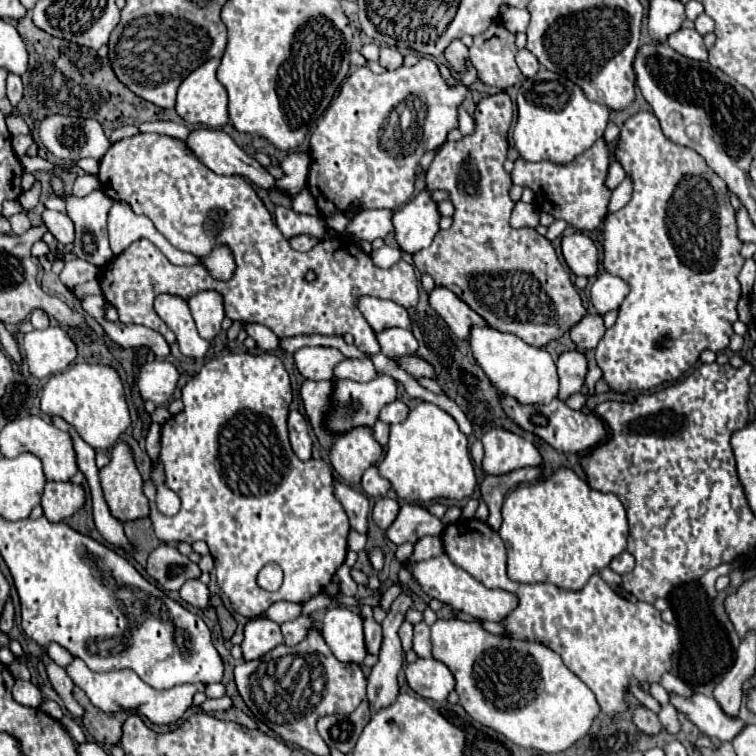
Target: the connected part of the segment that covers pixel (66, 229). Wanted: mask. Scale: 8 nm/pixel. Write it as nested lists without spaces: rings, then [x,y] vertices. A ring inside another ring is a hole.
[[[43,210],[41,214],[43,224],[47,226],[47,230],[61,242],[61,244],[69,244],[75,238],[75,226],[69,220],[67,214],[55,212],[55,210]]]

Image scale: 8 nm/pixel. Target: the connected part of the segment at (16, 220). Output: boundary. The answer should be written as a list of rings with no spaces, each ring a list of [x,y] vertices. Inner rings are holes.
[[[23,212],[13,214],[13,216],[9,218],[9,222],[11,222],[11,230],[13,230],[13,234],[23,234],[23,232],[27,232],[27,230],[31,228],[31,222],[29,222],[27,214],[23,214]]]

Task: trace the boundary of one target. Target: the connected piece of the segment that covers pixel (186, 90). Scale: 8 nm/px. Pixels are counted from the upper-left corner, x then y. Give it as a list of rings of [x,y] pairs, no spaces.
[[[207,60],[181,82],[175,110],[185,122],[207,128],[219,128],[229,122],[227,92],[215,76],[217,68],[219,60]]]

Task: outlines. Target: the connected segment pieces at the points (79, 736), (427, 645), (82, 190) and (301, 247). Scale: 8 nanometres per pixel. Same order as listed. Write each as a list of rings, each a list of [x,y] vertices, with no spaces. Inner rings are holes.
[[[65,715],[61,720],[63,727],[69,732],[70,736],[78,742],[77,744],[85,743],[86,737],[80,725],[69,715]]]
[[[425,622],[415,624],[413,634],[413,650],[419,658],[431,658],[431,640],[429,640],[429,626]]]
[[[83,174],[83,176],[79,176],[79,178],[75,180],[71,192],[73,192],[75,196],[87,196],[87,194],[99,190],[99,188],[101,188],[101,182],[99,182],[97,174]]]
[[[295,236],[295,238],[289,240],[289,244],[291,244],[295,250],[299,250],[299,252],[309,252],[317,242],[319,242],[319,240],[313,238],[313,236]]]

